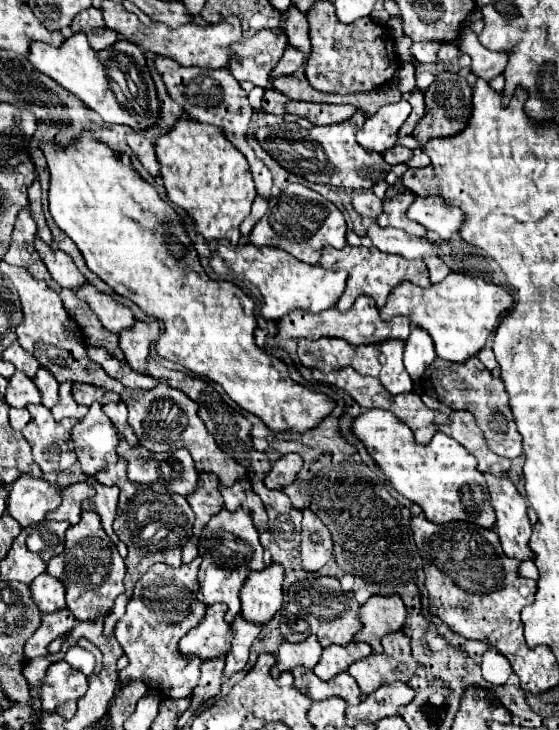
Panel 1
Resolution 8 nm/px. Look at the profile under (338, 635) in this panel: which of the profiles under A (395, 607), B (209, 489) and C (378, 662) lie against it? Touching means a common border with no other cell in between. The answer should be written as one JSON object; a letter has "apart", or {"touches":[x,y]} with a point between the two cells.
{"A":{"touches":[359,622]},"B":"apart","C":"apart"}

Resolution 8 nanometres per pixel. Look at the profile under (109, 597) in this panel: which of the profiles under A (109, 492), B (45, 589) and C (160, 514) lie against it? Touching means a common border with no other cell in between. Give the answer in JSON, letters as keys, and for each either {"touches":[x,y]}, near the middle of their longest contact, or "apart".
{"A":{"touches":[101,524]},"B":{"touches":[61,582]},"C":{"touches":[123,584]}}

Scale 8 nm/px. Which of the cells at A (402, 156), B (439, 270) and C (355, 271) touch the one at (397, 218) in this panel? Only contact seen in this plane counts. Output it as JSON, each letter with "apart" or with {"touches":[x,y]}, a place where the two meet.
{"A":"apart","B":"apart","C":"apart"}

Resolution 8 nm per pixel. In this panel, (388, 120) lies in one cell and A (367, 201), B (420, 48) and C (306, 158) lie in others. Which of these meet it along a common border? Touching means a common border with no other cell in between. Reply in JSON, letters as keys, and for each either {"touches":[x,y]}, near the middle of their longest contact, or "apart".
{"A":"apart","B":"apart","C":{"touches":[361,145]}}

